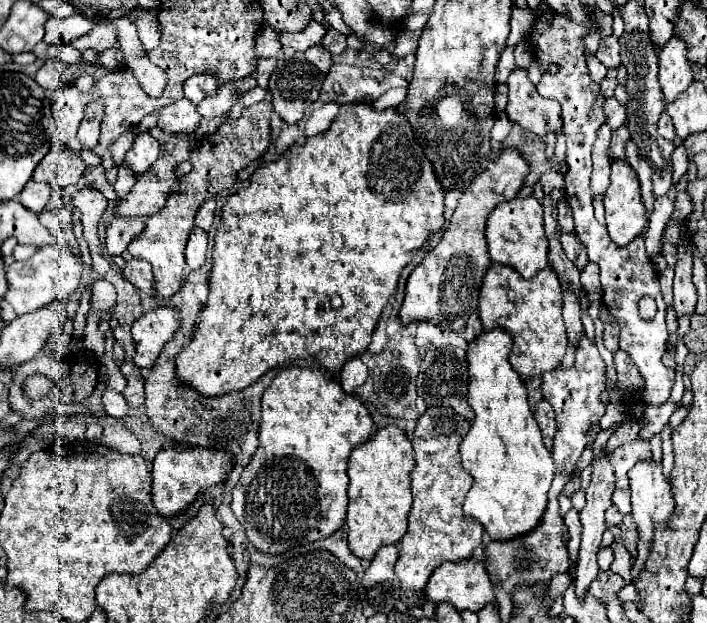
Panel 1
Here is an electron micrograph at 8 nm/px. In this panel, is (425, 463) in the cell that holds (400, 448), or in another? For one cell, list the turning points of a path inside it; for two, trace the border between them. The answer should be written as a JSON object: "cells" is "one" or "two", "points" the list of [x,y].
{"cells":"two","points":[[402,539],[407,531],[408,515],[413,503],[410,473],[414,468],[415,461],[411,439]]}

